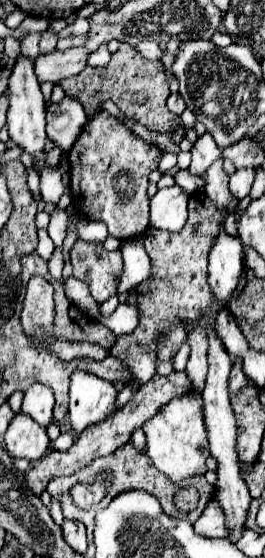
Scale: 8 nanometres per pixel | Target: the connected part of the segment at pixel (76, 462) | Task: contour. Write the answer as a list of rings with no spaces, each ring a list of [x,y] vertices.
[[[173,371],[171,375],[155,375],[151,377],[145,385],[141,385],[137,389],[137,393],[131,397],[131,401],[113,417],[113,419],[105,419],[103,423],[97,423],[97,425],[91,425],[87,427],[77,439],[75,443],[67,449],[67,451],[51,451],[47,453],[43,459],[35,461],[31,465],[31,469],[25,473],[25,479],[27,479],[27,485],[29,489],[35,493],[35,495],[41,495],[47,487],[47,483],[53,479],[53,477],[59,477],[59,475],[73,475],[75,471],[79,471],[81,467],[87,467],[93,459],[97,457],[103,457],[103,455],[111,455],[115,449],[119,449],[121,445],[125,445],[131,437],[131,433],[141,427],[151,415],[155,415],[159,411],[159,407],[167,405],[173,397],[179,397],[179,395],[185,395],[187,391],[191,391],[191,383],[187,379],[185,373],[177,373]]]

